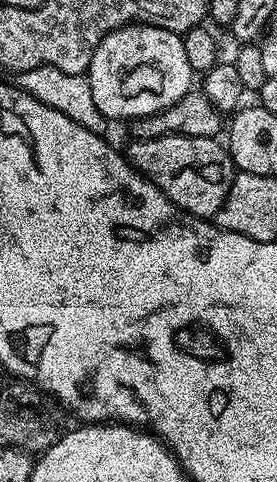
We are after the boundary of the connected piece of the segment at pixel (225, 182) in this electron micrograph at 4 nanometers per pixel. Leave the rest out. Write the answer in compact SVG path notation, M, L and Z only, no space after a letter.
M166 135L152 139L135 139L125 154L131 166L140 171L146 179L180 211L196 215L198 219L210 220L225 205L229 189L237 174L235 162L226 146L215 137L189 137L188 135Z

